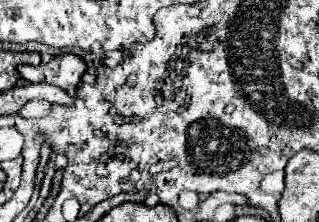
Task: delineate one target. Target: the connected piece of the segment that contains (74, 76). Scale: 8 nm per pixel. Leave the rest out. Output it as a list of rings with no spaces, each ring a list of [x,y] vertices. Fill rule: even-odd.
[[[60,54],[54,56],[48,64],[40,64],[40,66],[20,64],[18,72],[28,82],[46,82],[62,90],[68,90],[80,84],[82,74],[86,72],[86,62],[74,54]]]

